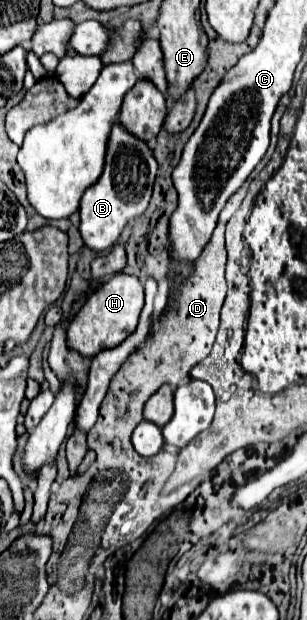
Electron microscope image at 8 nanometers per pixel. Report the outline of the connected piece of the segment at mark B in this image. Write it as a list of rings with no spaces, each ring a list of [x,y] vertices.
[[[114,124],[110,134],[110,144],[106,152],[106,166],[96,184],[92,184],[82,200],[80,200],[80,236],[86,248],[94,252],[102,252],[116,244],[124,226],[138,218],[150,202],[154,176],[156,176],[156,160],[142,140],[130,136],[120,124]]]

